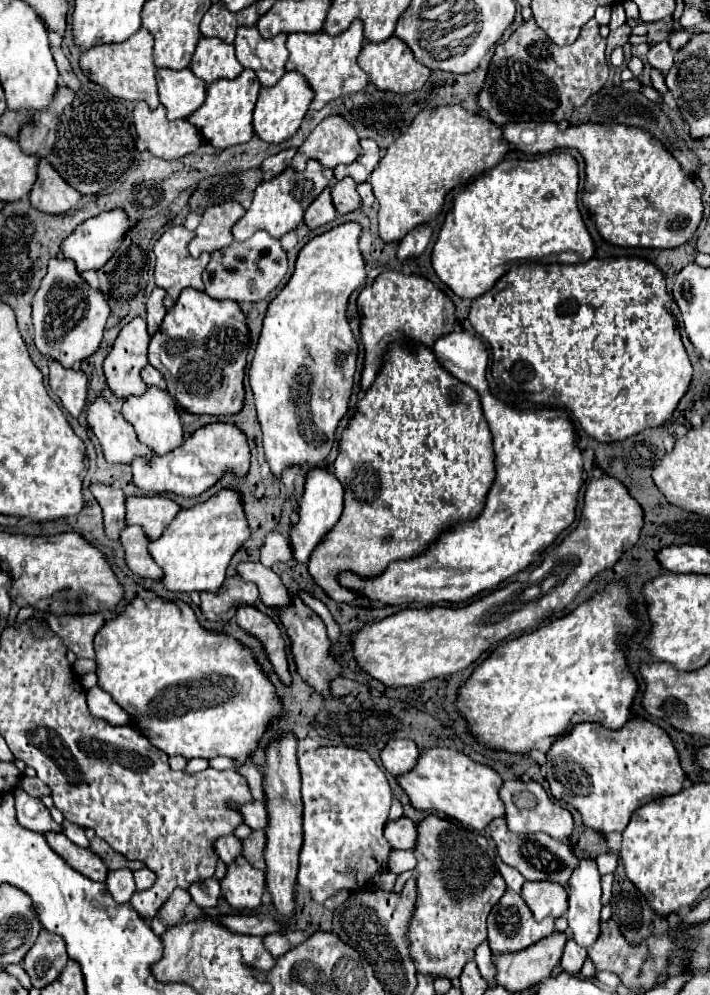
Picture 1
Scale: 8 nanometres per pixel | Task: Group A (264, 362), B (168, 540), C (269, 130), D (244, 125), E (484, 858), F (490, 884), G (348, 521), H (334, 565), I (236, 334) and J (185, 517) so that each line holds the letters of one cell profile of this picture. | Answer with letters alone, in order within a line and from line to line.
A
B J
C
D
E F
G H
I

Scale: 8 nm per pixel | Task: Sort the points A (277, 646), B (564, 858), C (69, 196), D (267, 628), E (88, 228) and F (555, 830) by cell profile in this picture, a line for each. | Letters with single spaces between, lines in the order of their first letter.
A D
B
C
E
F

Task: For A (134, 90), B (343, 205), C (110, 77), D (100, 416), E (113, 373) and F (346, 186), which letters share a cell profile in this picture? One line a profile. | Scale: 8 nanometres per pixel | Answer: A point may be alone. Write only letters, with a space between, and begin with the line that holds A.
A C
B F
D
E

